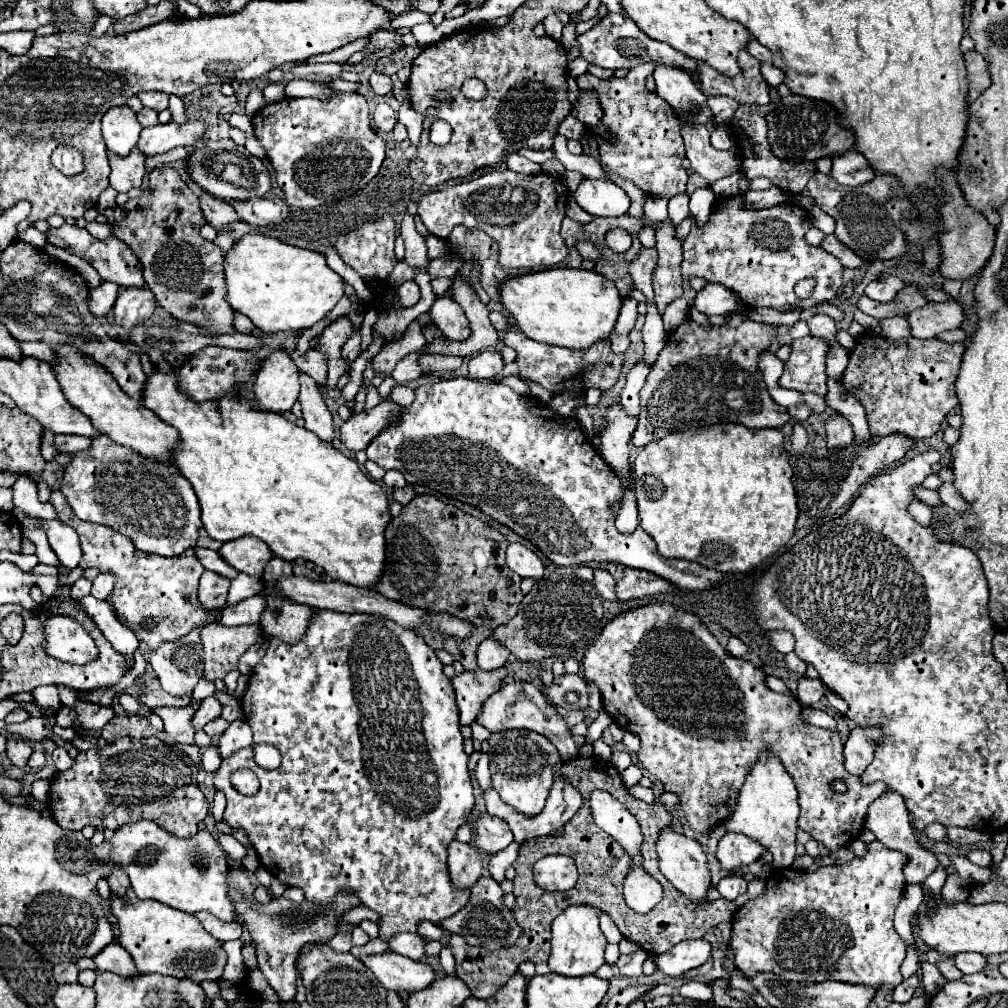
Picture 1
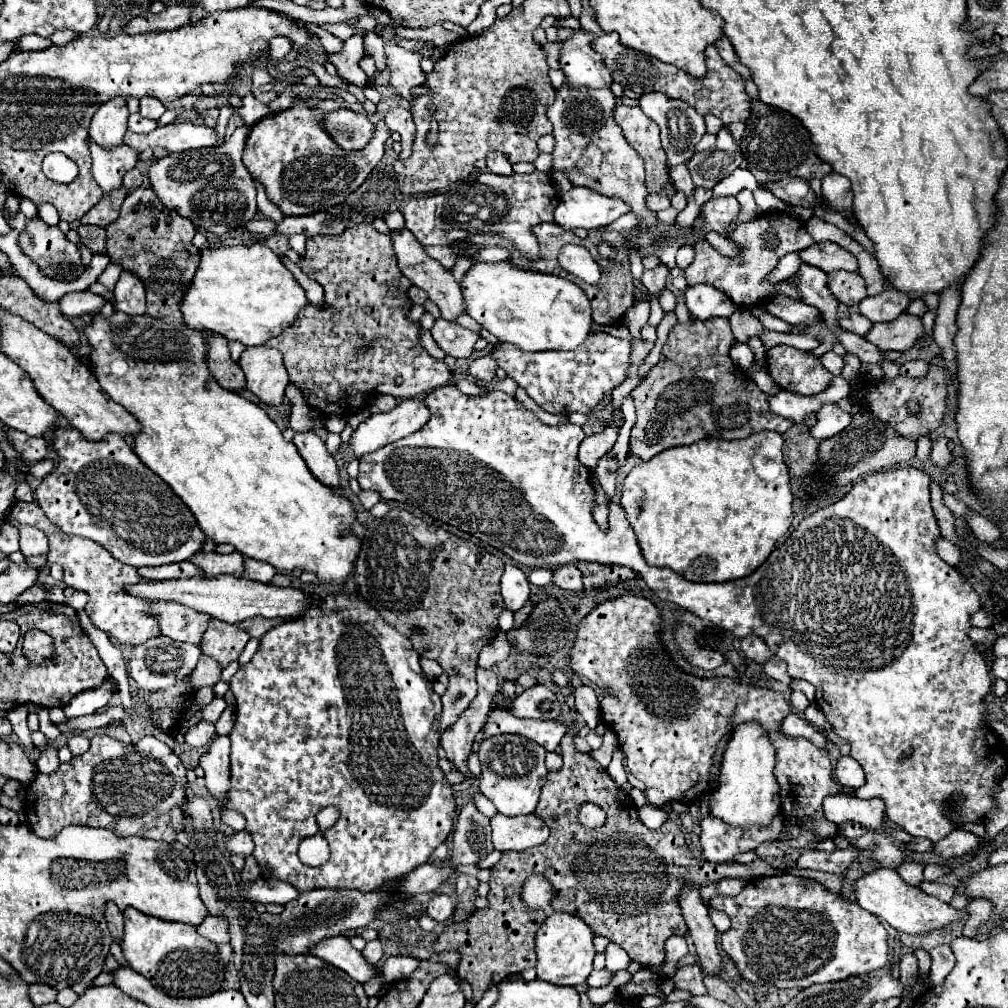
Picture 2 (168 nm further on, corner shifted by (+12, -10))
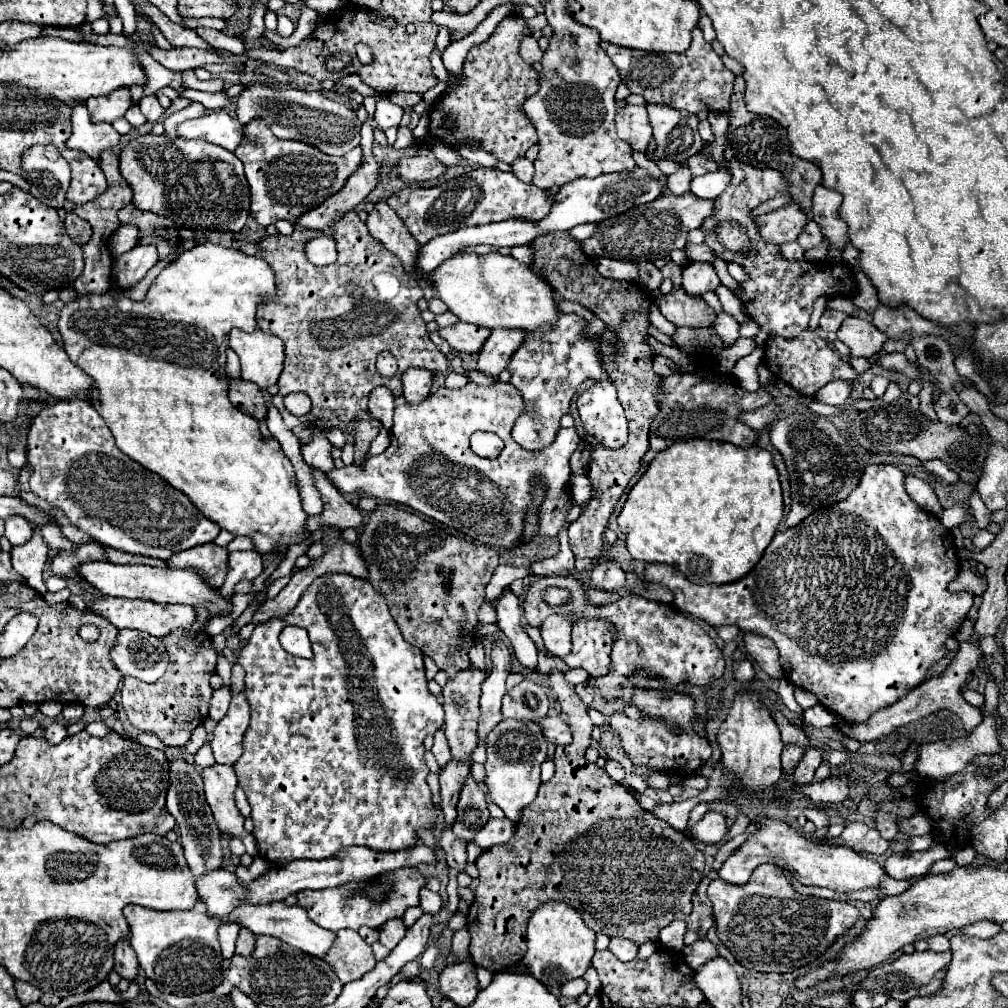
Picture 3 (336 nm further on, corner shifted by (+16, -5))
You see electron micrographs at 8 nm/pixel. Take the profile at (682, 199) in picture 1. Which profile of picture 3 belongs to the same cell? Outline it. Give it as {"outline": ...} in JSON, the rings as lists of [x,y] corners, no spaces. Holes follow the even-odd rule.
{"outline":[[[682,166],[678,172],[668,176],[668,190],[676,196],[682,196],[684,192],[690,190],[690,182],[692,182],[692,174],[690,174],[688,166]]]}

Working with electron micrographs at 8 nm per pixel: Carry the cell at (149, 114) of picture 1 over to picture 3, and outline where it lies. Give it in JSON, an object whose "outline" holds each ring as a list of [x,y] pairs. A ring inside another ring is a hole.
{"outline":[[[132,104],[128,110],[126,110],[126,114],[124,114],[124,118],[136,128],[136,126],[142,126],[142,124],[146,124],[146,118],[142,116],[142,112],[140,112],[140,108],[138,108],[138,104]]]}

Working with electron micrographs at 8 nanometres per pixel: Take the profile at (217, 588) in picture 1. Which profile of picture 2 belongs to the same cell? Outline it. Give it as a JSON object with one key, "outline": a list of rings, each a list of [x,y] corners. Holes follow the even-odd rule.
{"outline":[[[154,603],[152,615],[160,619],[162,635],[194,645],[200,643],[200,635],[206,631],[210,621],[210,615],[192,611],[192,607],[182,603]]]}

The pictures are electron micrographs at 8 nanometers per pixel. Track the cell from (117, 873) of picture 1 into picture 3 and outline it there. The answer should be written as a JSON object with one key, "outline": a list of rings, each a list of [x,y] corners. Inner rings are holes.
{"outline":[[[120,940],[114,948],[114,970],[128,982],[134,982],[138,976],[138,958],[128,940]]]}

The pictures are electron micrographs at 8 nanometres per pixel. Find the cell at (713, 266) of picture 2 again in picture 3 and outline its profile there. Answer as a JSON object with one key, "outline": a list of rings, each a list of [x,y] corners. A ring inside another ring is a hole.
{"outline":[[[790,202],[774,212],[762,214],[756,218],[758,226],[760,226],[760,234],[772,242],[772,244],[784,244],[784,242],[792,242],[798,238],[800,230],[804,228],[806,216],[800,210],[798,204]]]}

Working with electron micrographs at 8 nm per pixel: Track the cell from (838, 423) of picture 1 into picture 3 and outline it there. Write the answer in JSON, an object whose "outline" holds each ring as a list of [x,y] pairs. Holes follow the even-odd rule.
{"outline":[[[830,382],[828,386],[824,386],[816,398],[820,402],[826,402],[826,404],[844,404],[852,394],[852,386],[846,384],[846,382]]]}

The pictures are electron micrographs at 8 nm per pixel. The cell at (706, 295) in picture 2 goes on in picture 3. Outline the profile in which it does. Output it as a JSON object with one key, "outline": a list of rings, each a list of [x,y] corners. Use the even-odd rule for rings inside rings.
{"outline":[[[694,262],[682,272],[682,288],[692,296],[702,296],[708,290],[716,290],[720,280],[710,262]]]}

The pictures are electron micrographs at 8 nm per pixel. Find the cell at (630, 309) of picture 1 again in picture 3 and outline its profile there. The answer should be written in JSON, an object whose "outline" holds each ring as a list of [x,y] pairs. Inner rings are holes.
{"outline":[[[646,106],[654,138],[658,142],[656,158],[674,160],[686,164],[690,156],[704,148],[704,140],[698,136],[698,118],[688,112],[672,110],[670,106]]]}

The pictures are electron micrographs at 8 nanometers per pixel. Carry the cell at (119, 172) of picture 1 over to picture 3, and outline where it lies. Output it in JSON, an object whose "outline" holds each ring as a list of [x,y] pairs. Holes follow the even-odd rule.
{"outline":[[[84,104],[72,108],[72,136],[68,138],[70,148],[84,150],[94,160],[100,156],[100,150],[114,148],[120,142],[120,134],[106,122],[92,122]]]}

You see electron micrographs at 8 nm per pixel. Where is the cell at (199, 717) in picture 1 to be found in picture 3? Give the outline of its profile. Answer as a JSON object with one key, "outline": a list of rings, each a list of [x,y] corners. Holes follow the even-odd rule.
{"outline":[[[226,686],[220,688],[220,690],[214,690],[212,702],[210,702],[210,718],[212,718],[214,722],[218,722],[218,720],[224,718],[226,710],[228,710],[228,706],[230,706],[230,698],[232,698],[232,692],[230,692]]]}

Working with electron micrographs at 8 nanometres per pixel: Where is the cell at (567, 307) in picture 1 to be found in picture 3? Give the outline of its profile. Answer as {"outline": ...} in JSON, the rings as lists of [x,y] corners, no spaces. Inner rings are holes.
{"outline":[[[458,252],[432,270],[430,280],[448,310],[468,324],[486,328],[522,328],[532,332],[542,324],[556,322],[556,314],[560,314],[556,308],[556,290],[536,276],[526,264],[500,252],[486,256]]]}

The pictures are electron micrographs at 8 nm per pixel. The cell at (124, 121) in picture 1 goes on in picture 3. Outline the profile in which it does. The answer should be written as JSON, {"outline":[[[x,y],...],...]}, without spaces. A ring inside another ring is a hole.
{"outline":[[[120,88],[120,90],[114,90],[114,92],[98,96],[98,98],[88,98],[86,106],[88,106],[90,118],[94,122],[112,122],[116,118],[122,118],[124,112],[132,106],[130,90]]]}

